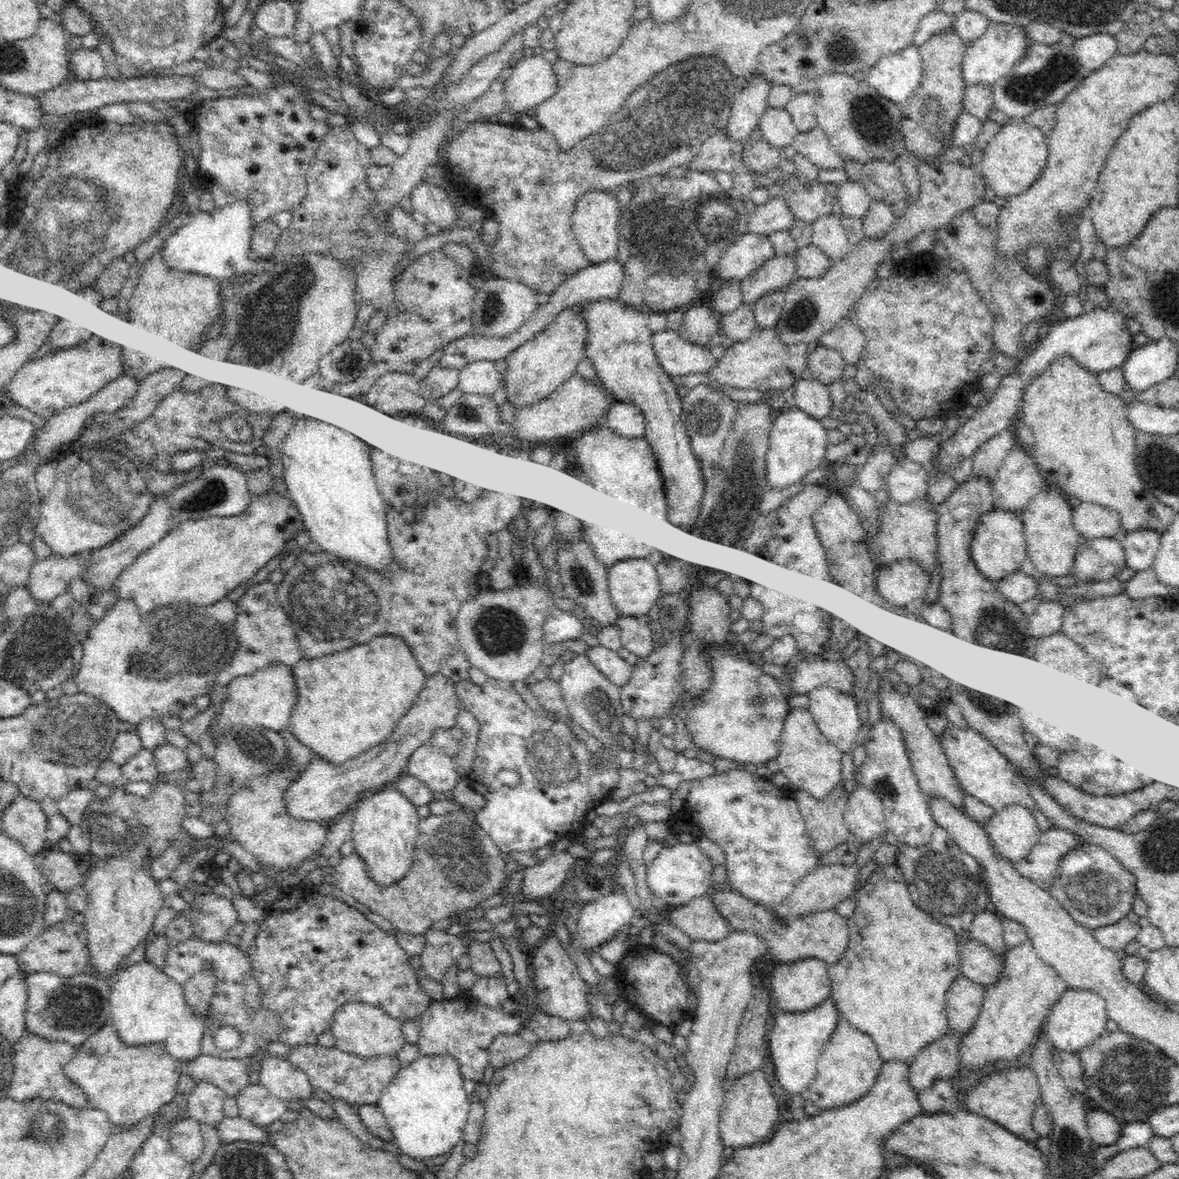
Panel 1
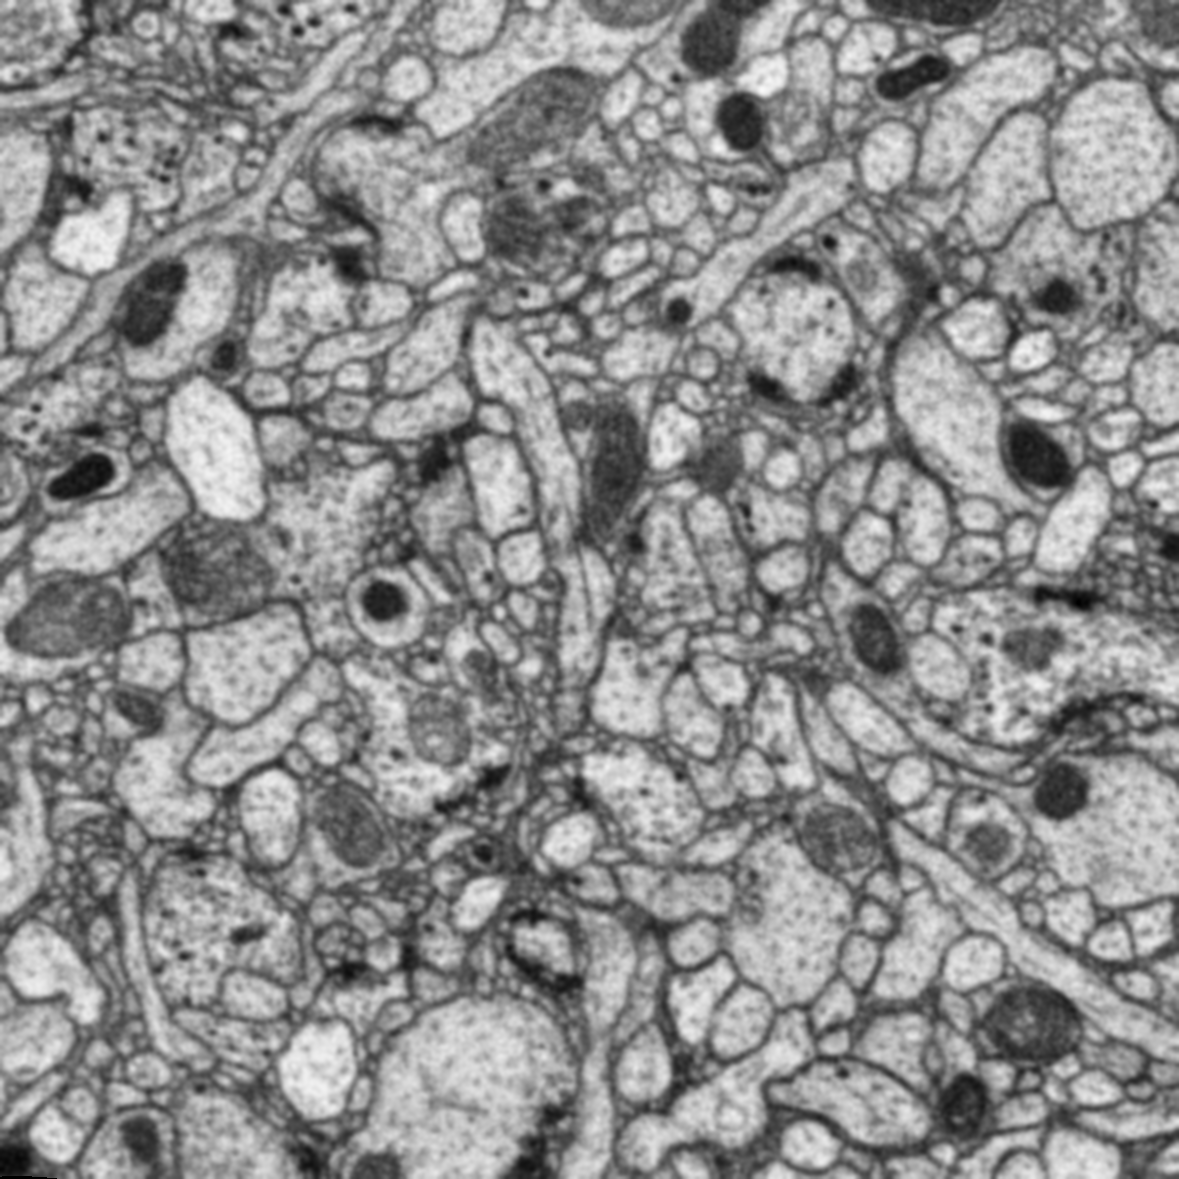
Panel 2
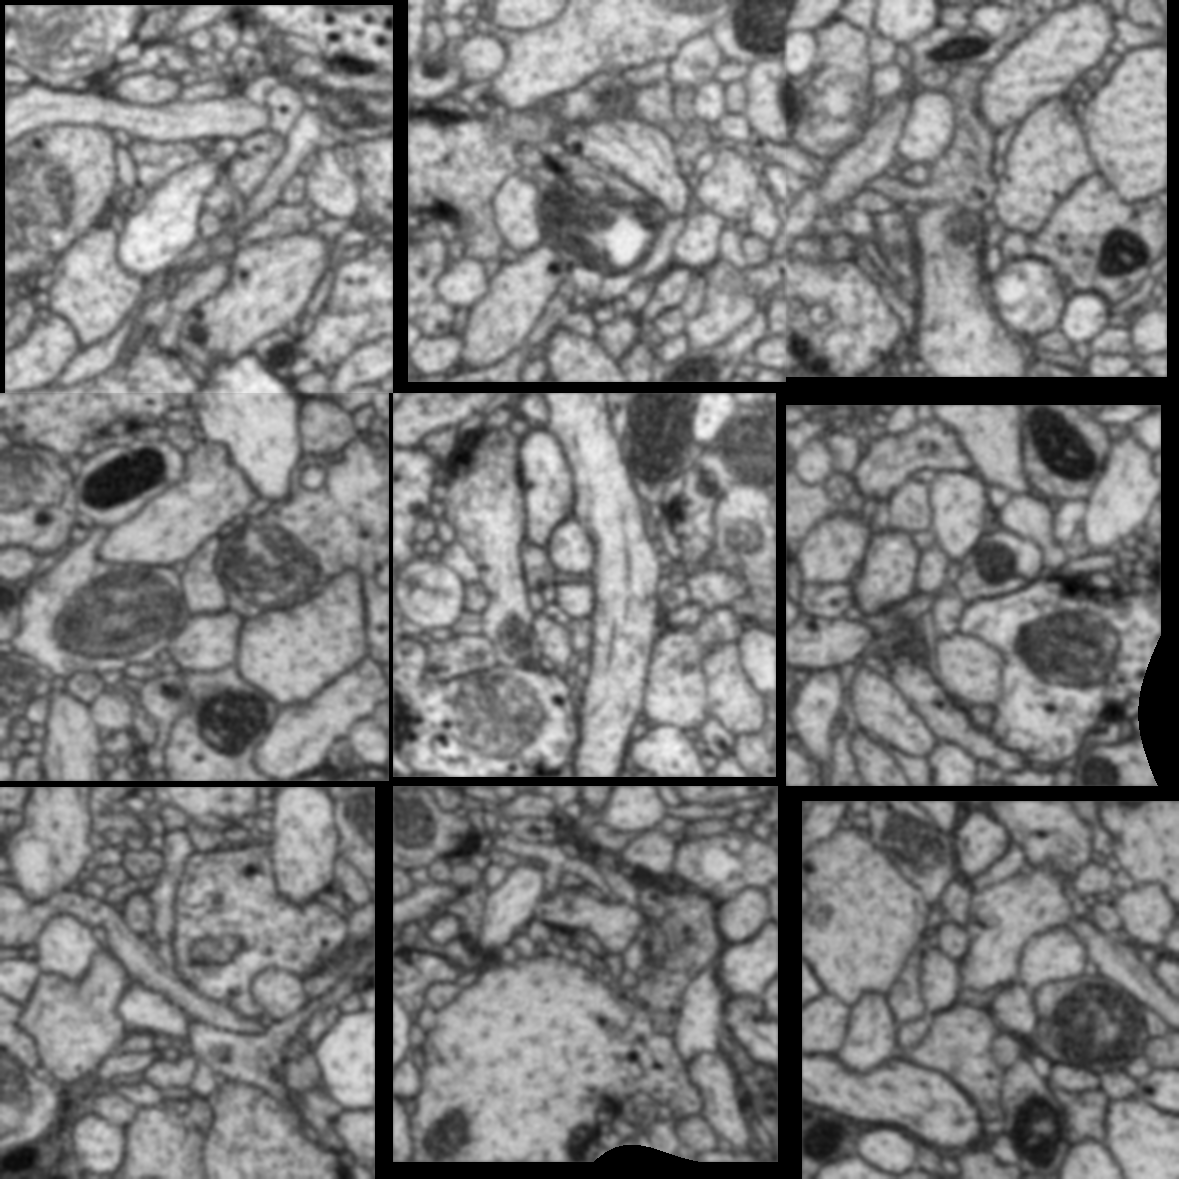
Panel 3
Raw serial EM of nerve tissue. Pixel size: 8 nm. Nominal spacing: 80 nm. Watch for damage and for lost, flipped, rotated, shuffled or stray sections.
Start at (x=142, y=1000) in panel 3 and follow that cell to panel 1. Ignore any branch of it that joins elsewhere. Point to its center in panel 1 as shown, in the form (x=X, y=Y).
(x=148, y=1008)

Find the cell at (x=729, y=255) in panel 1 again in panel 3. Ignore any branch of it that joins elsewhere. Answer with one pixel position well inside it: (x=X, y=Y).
(x=698, y=245)

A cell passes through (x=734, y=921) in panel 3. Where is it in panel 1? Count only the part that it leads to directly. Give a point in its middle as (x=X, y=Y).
(x=799, y=988)

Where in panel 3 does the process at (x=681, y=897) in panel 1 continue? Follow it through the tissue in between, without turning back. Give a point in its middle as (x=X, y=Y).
(x=634, y=805)

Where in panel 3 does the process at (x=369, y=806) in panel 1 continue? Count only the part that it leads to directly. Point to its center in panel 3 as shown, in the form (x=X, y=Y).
(x=305, y=850)

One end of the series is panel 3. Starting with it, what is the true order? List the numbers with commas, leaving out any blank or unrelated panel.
3, 2, 1

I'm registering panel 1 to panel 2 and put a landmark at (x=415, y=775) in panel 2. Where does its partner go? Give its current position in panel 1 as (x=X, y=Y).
(x=530, y=800)

